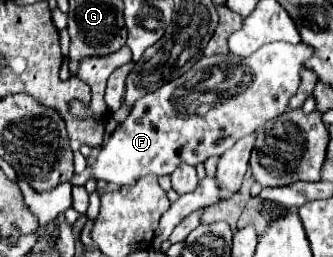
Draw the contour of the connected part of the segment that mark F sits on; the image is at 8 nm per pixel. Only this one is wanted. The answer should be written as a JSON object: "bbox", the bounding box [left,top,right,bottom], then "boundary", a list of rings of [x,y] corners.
{"bbox":[67,42,311,186],"boundary":[[[289,42],[265,44],[247,58],[235,54],[203,56],[189,72],[137,100],[129,116],[103,144],[97,160],[67,182],[85,186],[93,178],[129,186],[147,174],[171,174],[181,162],[197,166],[209,156],[221,156],[241,136],[253,134],[267,120],[287,110],[289,98],[299,88],[303,62],[309,56],[311,48],[307,44]]]}

